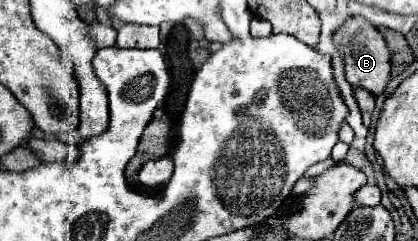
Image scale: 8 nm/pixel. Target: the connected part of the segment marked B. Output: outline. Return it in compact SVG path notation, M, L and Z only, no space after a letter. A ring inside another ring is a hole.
M356 16L350 18L336 34L334 34L336 46L344 52L346 58L346 78L354 88L364 88L372 92L374 96L382 94L390 82L390 50L386 46L384 36L364 18Z

